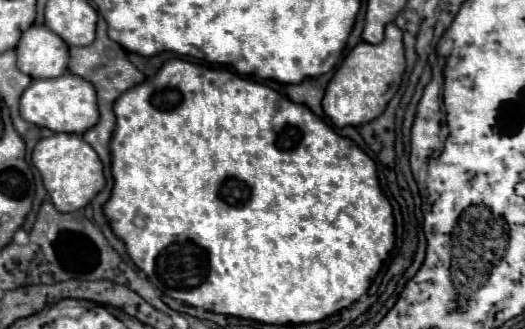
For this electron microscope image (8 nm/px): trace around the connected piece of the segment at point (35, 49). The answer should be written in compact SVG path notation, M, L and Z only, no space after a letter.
M44 25L24 31L16 55L20 71L34 79L60 77L68 71L68 45Z

